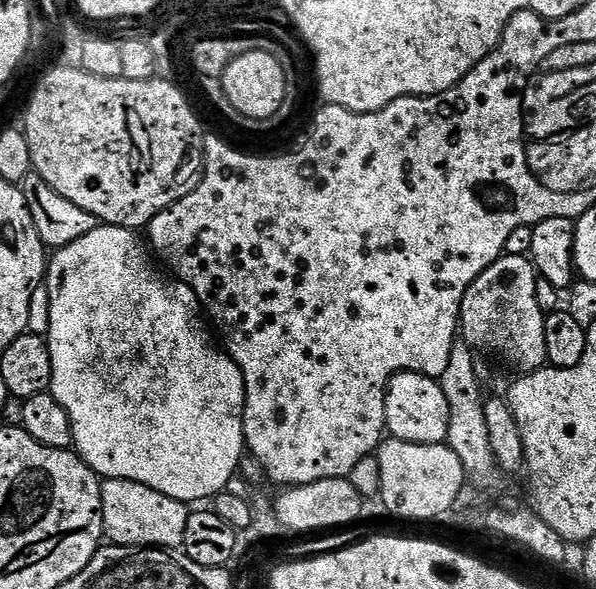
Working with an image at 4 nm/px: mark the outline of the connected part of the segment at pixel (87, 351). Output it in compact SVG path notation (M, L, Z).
M102 224L93 228L88 234L84 234L84 238L76 238L76 242L57 249L49 257L44 281L44 286L50 295L48 343L52 358L52 382L49 393L56 398L56 402L60 402L60 406L64 406L72 422L73 447L99 478L140 482L160 494L168 494L168 498L176 498L181 504L194 506L197 505L194 504L197 500L213 501L218 493L227 491L231 480L235 479L237 472L234 471L237 470L238 463L242 460L242 452L244 456L246 448L242 425L242 415L246 405L246 383L238 363L231 358L229 352L220 347L217 339L214 341L210 337L210 332L206 329L204 309L198 303L198 296L186 281L167 275L156 263L151 249L143 241L143 245L138 241L138 236L137 231L129 228Z

